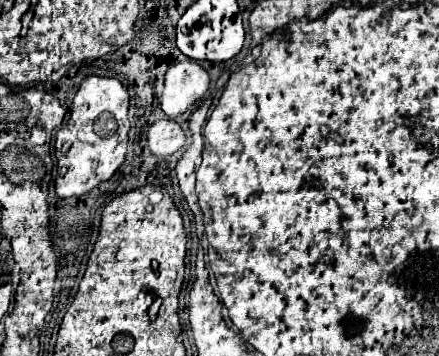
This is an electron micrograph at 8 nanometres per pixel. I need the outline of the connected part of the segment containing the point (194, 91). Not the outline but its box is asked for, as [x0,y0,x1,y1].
[160,60,210,118]

